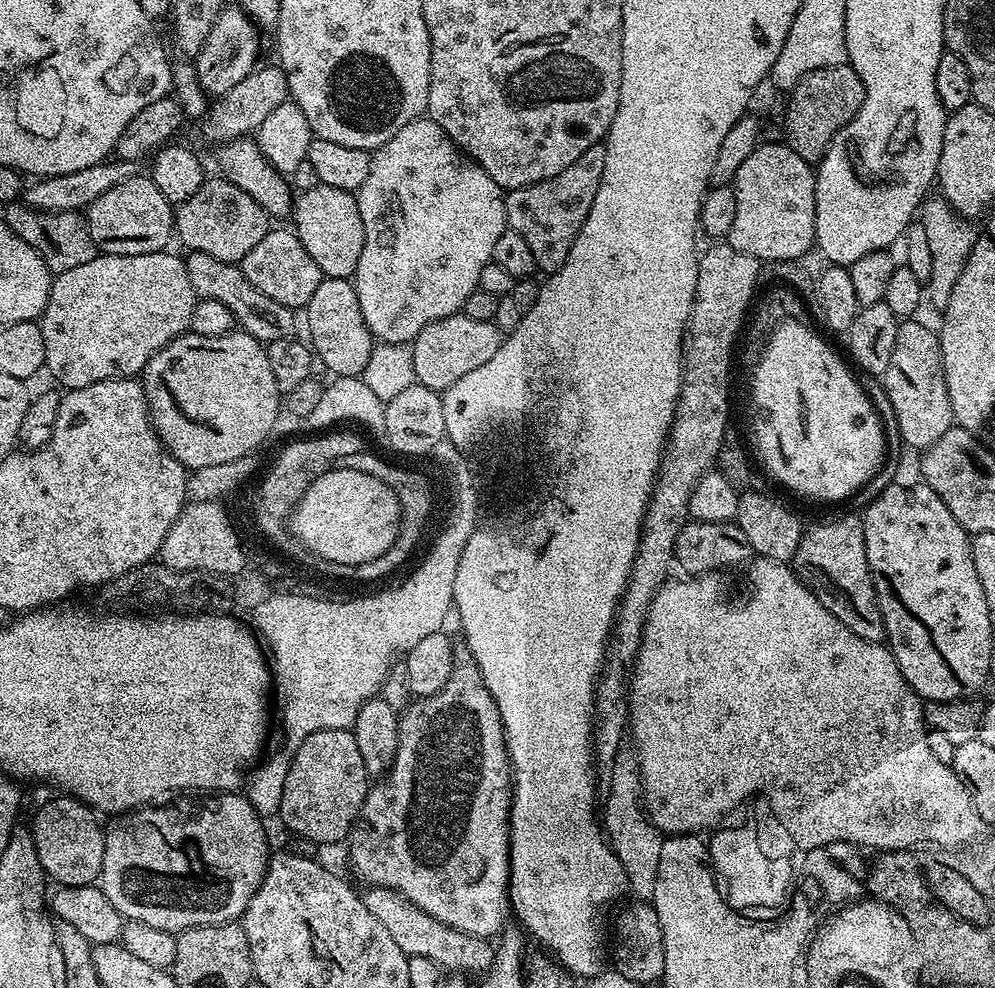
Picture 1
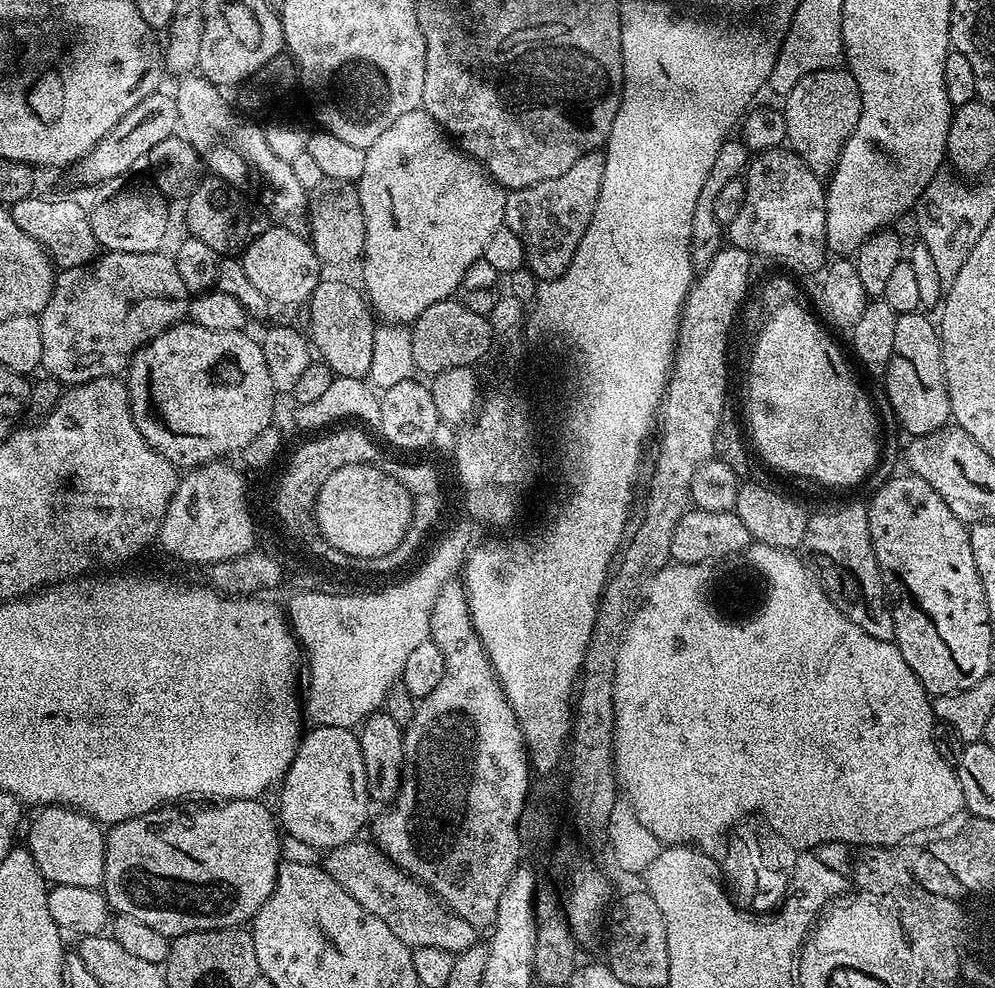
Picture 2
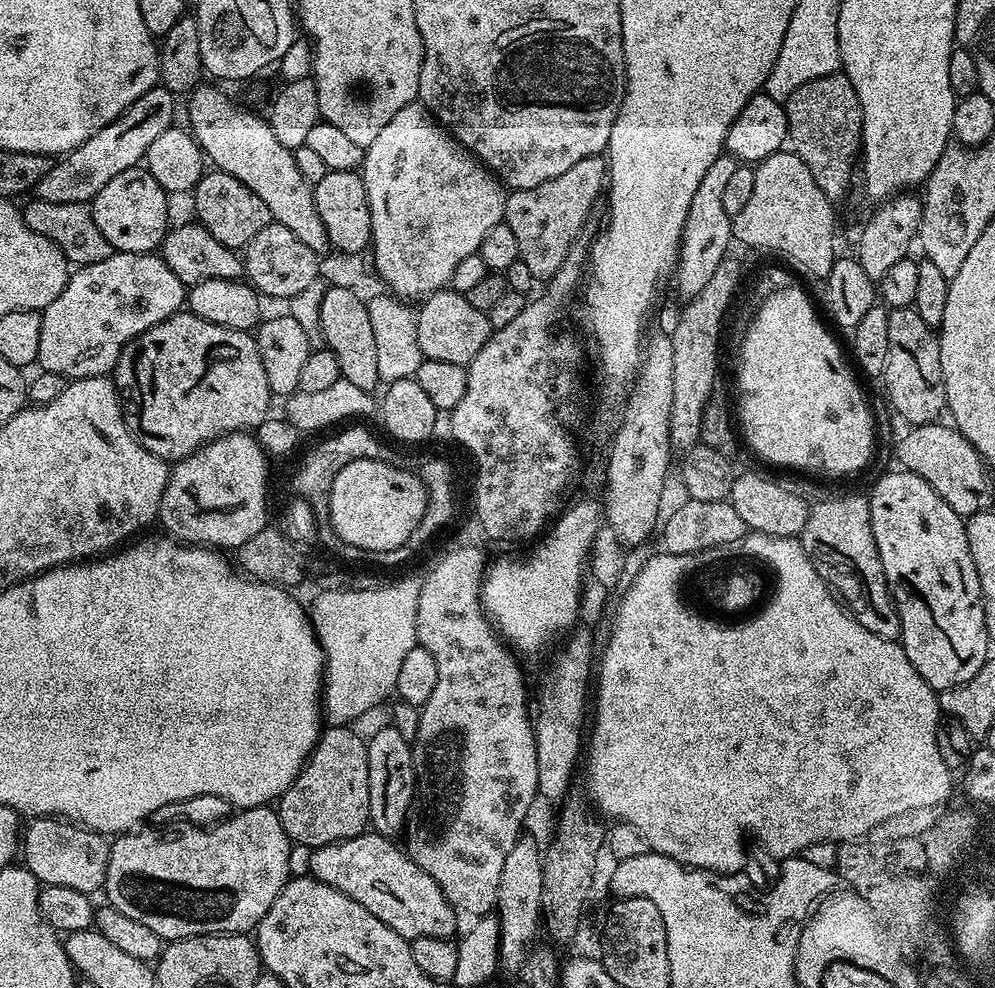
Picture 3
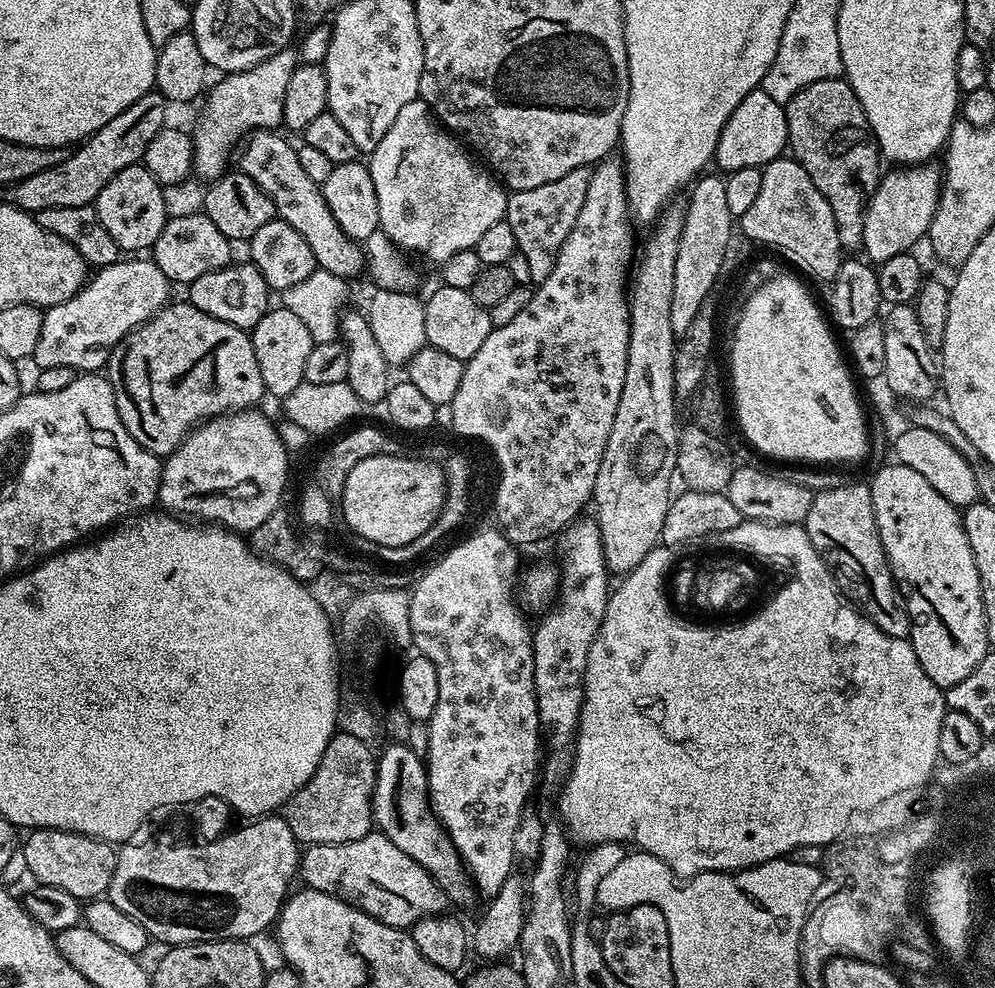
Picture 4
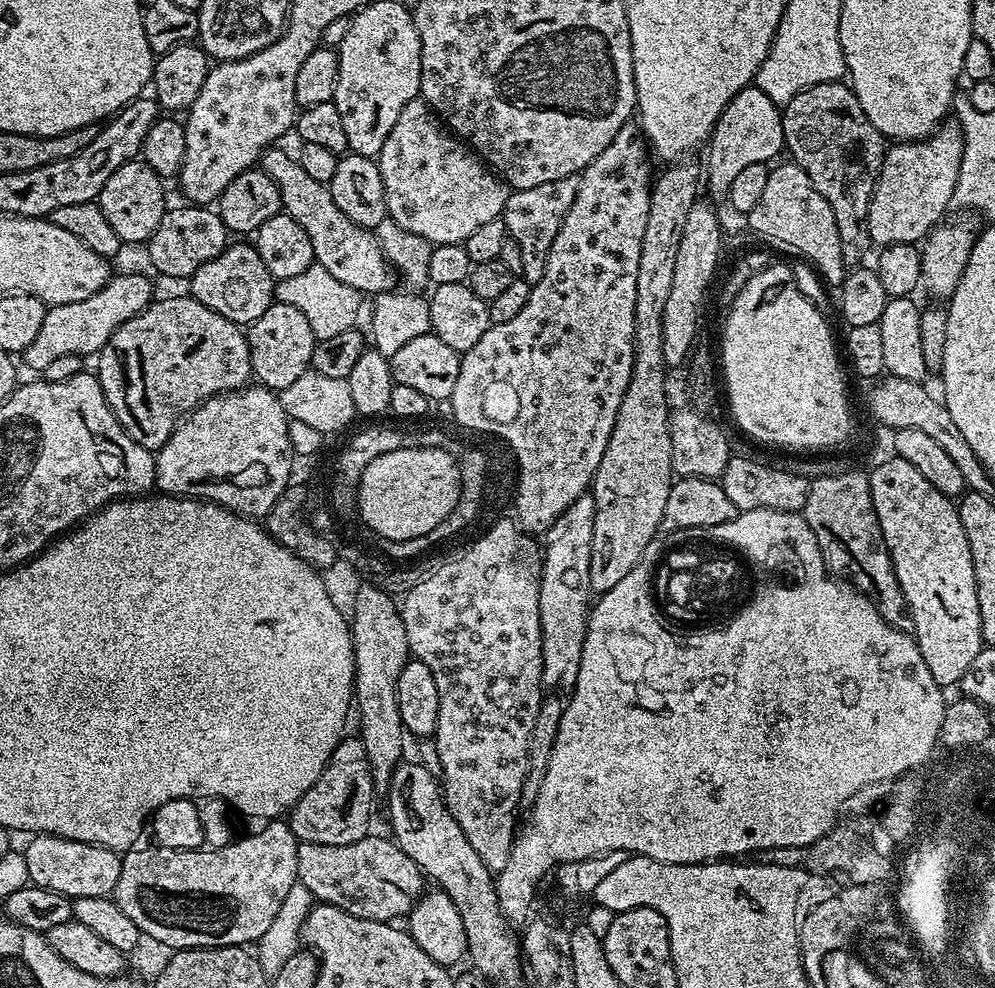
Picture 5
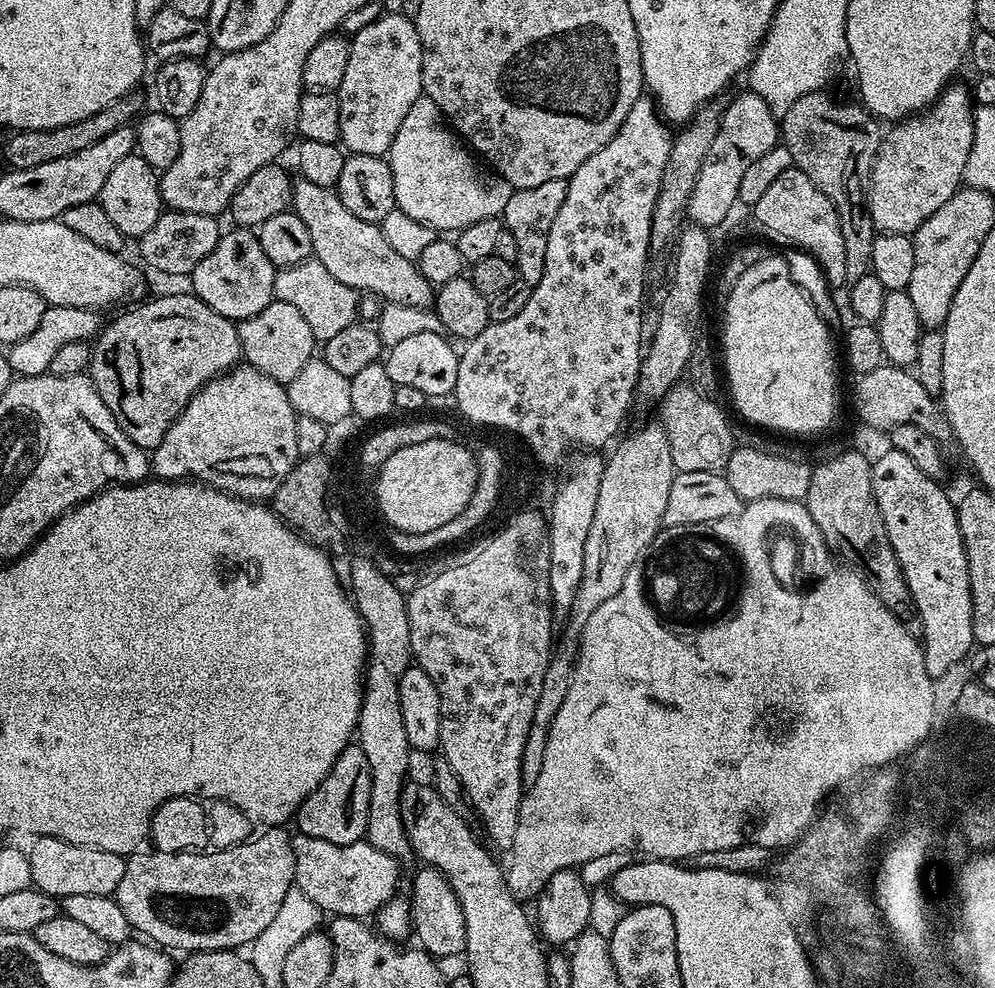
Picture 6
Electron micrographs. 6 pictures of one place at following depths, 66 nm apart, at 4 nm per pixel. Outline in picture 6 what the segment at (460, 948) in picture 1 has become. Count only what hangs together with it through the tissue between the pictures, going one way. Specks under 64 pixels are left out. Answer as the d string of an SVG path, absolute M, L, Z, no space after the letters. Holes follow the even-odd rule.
M299 834L292 836L294 850L295 887L302 890L314 902L318 902L321 913L332 912L333 917L354 916L368 918L376 913L388 900L397 895L400 884L400 868L397 857L378 850L367 839L355 840L352 844L335 844L322 838L310 838Z

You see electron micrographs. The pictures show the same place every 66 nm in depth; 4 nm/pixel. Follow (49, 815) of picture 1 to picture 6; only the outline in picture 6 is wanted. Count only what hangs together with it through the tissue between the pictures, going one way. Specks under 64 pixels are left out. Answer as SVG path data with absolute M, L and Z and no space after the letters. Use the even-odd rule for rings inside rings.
M38 836L27 849L32 883L47 896L63 898L70 894L102 894L112 896L122 874L126 874L125 857L110 854L110 850L98 850L71 844L53 836Z

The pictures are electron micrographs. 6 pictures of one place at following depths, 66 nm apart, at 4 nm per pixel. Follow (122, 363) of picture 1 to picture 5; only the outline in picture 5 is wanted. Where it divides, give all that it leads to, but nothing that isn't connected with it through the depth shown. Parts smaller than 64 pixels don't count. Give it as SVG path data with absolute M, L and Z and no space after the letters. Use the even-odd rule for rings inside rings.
M128 272L125 276L113 275L102 291L90 294L90 298L82 298L82 302L51 305L45 311L42 327L38 329L34 342L30 342L28 349L22 353L22 360L36 371L33 373L42 374L50 362L66 354L95 357L106 346L110 334L114 334L122 322L143 312L153 299L152 284L146 277L136 272Z

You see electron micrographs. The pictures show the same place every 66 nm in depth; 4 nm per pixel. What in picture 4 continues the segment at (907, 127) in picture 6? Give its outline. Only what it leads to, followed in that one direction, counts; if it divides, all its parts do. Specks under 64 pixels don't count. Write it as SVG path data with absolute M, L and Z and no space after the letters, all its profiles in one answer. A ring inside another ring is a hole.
M925 162L896 166L888 170L892 172L885 171L881 175L880 182L865 207L862 226L862 252L865 252L863 255L873 265L878 266L886 262L886 258L894 258L894 254L915 249L915 244L927 237L942 179L941 169L934 165L935 163Z

